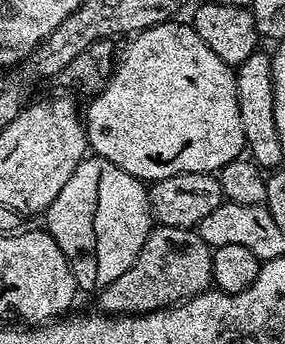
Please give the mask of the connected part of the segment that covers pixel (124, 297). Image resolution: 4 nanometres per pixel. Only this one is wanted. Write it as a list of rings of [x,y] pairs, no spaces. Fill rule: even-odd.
[[[156,225],[150,236],[141,244],[137,260],[113,284],[98,291],[98,309],[108,316],[120,314],[148,314],[165,310],[172,304],[186,302],[188,298],[212,289],[212,247],[201,240],[198,229],[173,228]]]

